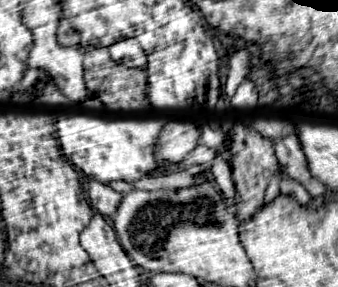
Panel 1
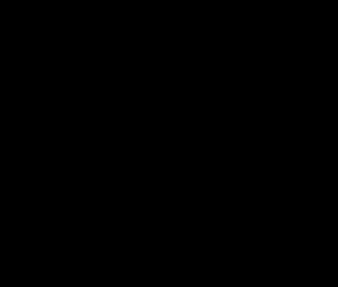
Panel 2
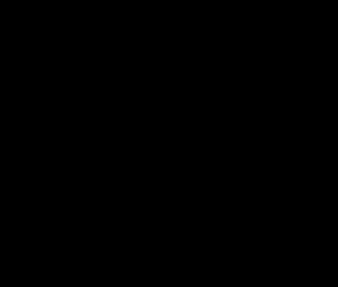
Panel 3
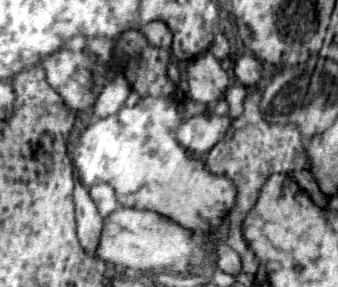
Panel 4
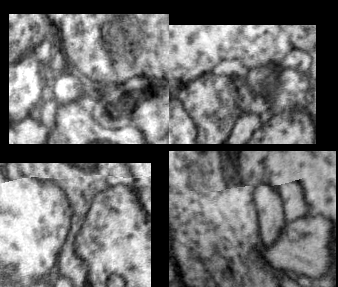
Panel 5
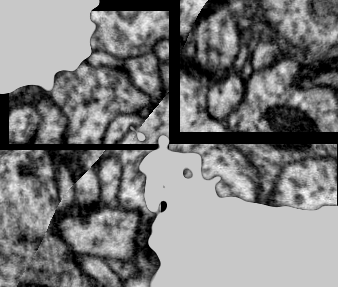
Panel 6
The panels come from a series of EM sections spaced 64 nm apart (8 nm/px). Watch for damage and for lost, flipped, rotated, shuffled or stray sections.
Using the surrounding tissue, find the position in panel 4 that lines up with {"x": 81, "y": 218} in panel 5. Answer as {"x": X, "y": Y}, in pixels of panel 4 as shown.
{"x": 255, "y": 197}

